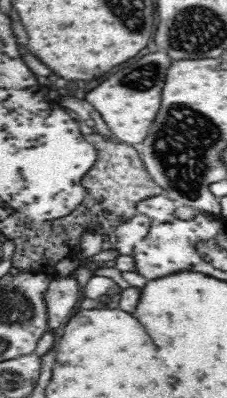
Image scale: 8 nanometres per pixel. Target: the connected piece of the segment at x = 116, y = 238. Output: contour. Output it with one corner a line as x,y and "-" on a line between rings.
137,213
134,218
124,221
118,226
115,232
109,236
109,240
122,254
133,255
137,242
141,242
148,233
150,222
151,220
147,216

